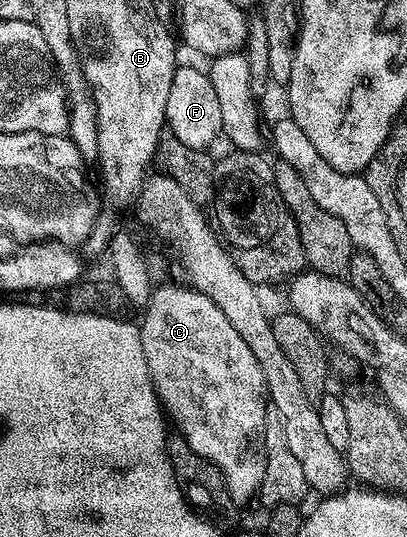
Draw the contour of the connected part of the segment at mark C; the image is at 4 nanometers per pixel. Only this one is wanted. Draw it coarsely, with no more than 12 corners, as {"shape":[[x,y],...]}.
{"shape":[[189,285],[140,322],[154,390],[231,504],[257,496],[268,396]]}

